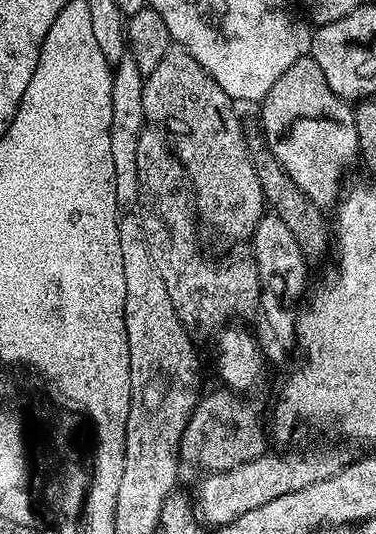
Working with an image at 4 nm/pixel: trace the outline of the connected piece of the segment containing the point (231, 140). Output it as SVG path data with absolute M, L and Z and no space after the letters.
M173 49L169 53L165 53L165 58L161 60L161 65L157 65L157 69L153 69L153 73L146 76L143 85L143 100L145 101L145 113L148 120L152 124L164 128L173 140L173 150L175 156L183 163L183 167L187 171L187 177L191 180L191 189L193 192L193 202L200 220L203 219L207 223L215 223L215 227L227 239L243 239L243 241L250 240L251 234L255 231L255 225L263 218L265 214L265 200L263 197L263 190L261 189L261 181L257 181L257 169L253 157L249 153L249 145L245 141L245 133L243 132L243 123L239 115L235 112L237 108L236 100L229 97L229 93L225 93L225 89L221 89L221 85L217 85L217 81L213 81L213 77L208 73L204 67L197 62L188 51L182 49Z

